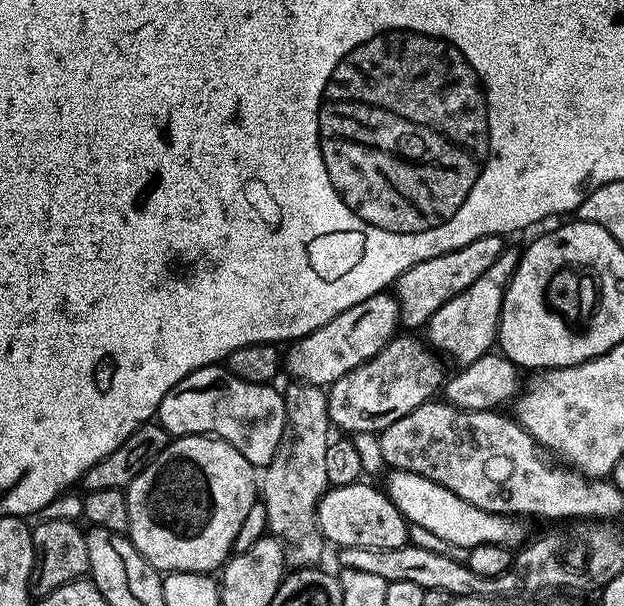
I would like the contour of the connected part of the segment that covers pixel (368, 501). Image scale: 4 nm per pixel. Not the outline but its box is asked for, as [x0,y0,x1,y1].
[317,481,408,548]

